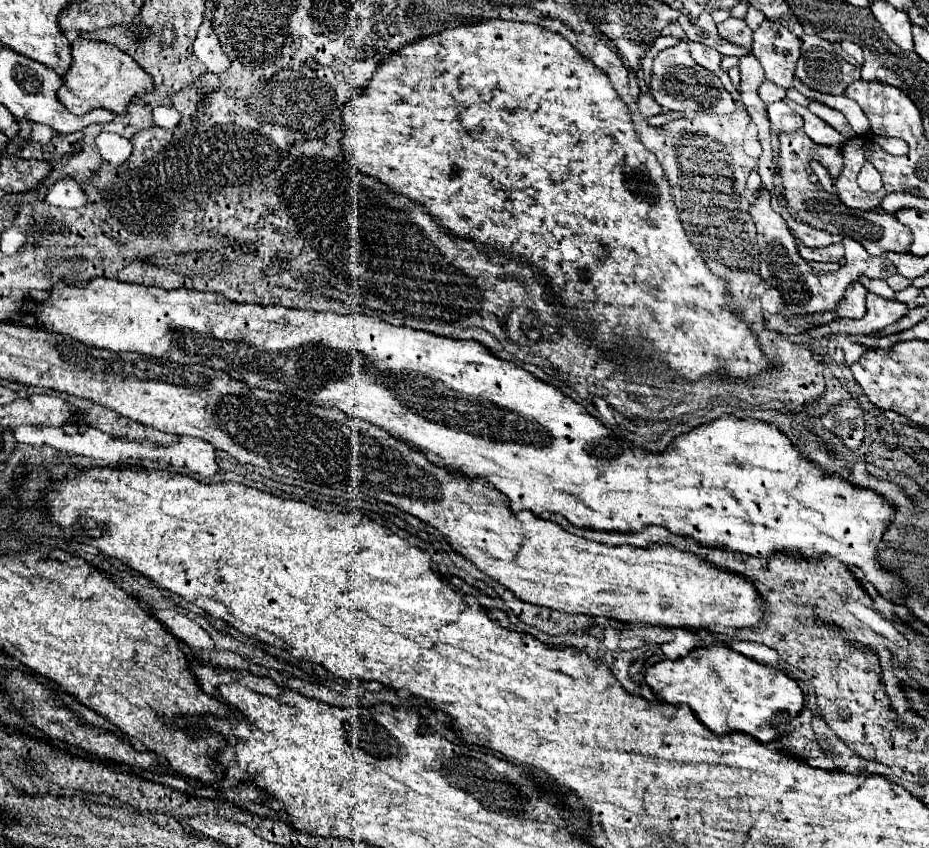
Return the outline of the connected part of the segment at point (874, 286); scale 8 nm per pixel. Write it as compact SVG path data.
M872 279L868 291L880 295L880 297L886 297L886 299L894 299L894 297L896 297L896 293L894 293L894 291L880 279Z

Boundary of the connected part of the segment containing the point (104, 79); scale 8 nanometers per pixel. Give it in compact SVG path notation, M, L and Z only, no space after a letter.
M78 37L72 43L72 69L64 75L64 85L58 93L62 105L76 115L86 115L92 109L108 109L114 115L126 115L130 101L138 93L150 93L154 79L118 47L102 41L88 41Z

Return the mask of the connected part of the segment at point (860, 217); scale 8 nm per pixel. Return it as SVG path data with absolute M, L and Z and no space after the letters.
M802 129L796 131L796 133L780 133L778 139L780 139L778 167L780 167L780 173L782 173L784 197L788 201L788 207L794 211L796 217L802 219L802 223L808 223L808 225L822 229L822 231L852 237L854 241L864 245L864 249L872 257L880 257L882 253L888 253L888 251L908 253L912 237L910 237L910 231L900 221L896 221L888 213L876 215L876 213L870 213L870 211L850 209L850 207L842 205L842 201L834 193L826 193L810 181L810 159L814 155L816 143L810 141L810 137Z

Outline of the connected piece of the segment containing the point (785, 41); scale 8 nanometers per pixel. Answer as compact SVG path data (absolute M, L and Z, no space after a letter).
M764 19L754 31L752 55L760 61L768 81L782 89L794 87L794 69L800 57L800 41L774 21Z

